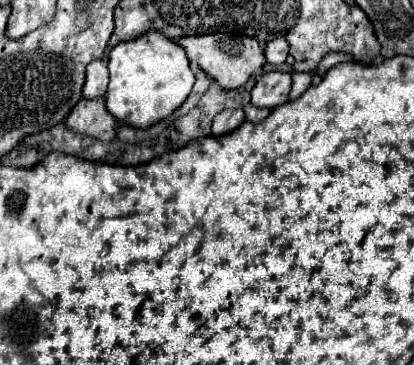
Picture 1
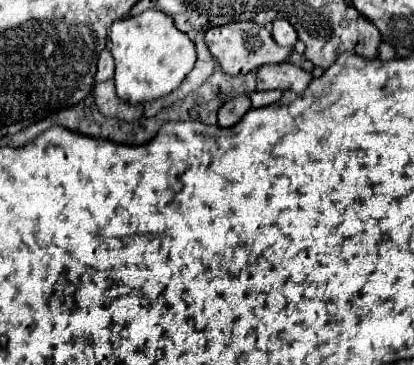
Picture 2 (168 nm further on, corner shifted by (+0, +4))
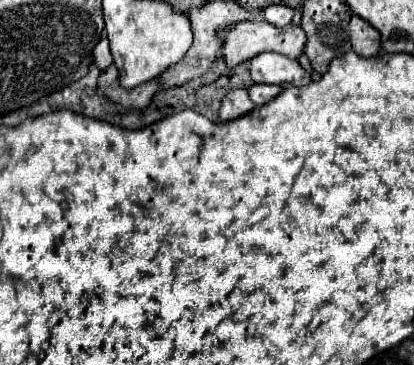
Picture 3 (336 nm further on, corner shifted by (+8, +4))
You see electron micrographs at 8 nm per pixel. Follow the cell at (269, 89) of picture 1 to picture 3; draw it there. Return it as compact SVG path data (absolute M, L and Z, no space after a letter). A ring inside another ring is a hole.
M264 52L250 60L250 76L258 84L278 86L306 86L310 74L298 64L298 60L284 58L276 52Z

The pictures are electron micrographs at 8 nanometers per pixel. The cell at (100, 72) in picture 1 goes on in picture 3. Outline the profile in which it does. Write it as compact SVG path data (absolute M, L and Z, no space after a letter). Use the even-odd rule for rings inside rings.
M102 38L98 42L98 46L94 48L94 64L104 70L112 64L112 54L110 54L110 48L108 48L108 38Z

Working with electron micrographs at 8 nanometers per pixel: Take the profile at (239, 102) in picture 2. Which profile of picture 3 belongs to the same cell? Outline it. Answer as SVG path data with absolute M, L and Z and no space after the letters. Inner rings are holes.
M230 90L224 100L222 100L222 108L220 108L220 120L228 122L228 120L236 120L244 114L248 114L254 108L252 100L248 98L246 90Z

